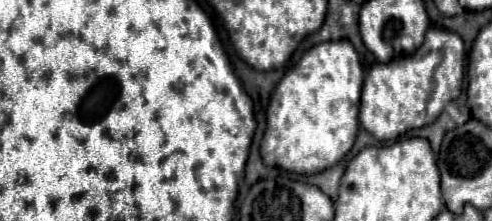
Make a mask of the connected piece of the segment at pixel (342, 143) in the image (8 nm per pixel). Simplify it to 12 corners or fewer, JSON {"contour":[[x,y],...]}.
{"contour":[[322,42],[278,82],[260,154],[318,174],[354,146],[364,70]]}

